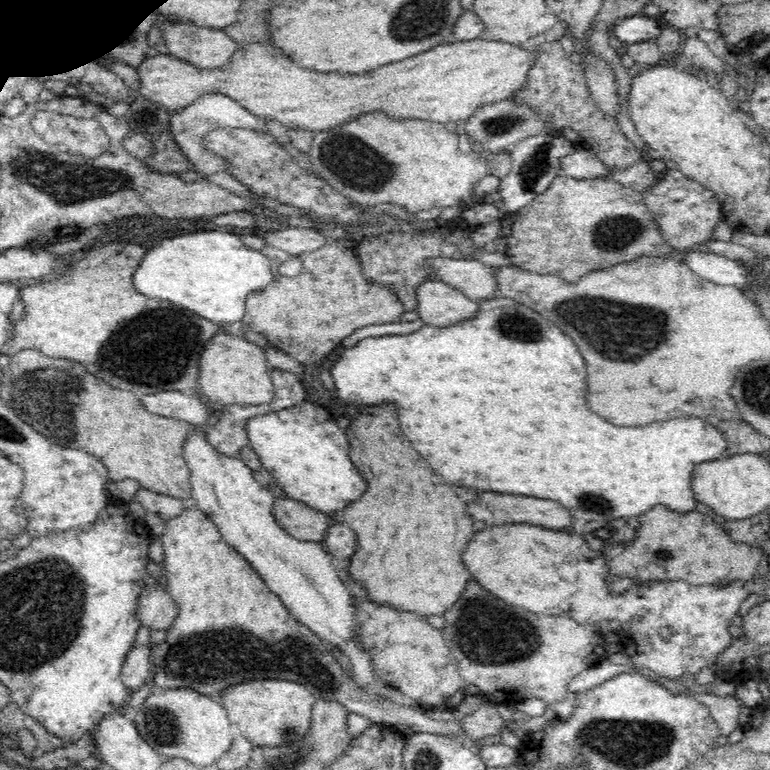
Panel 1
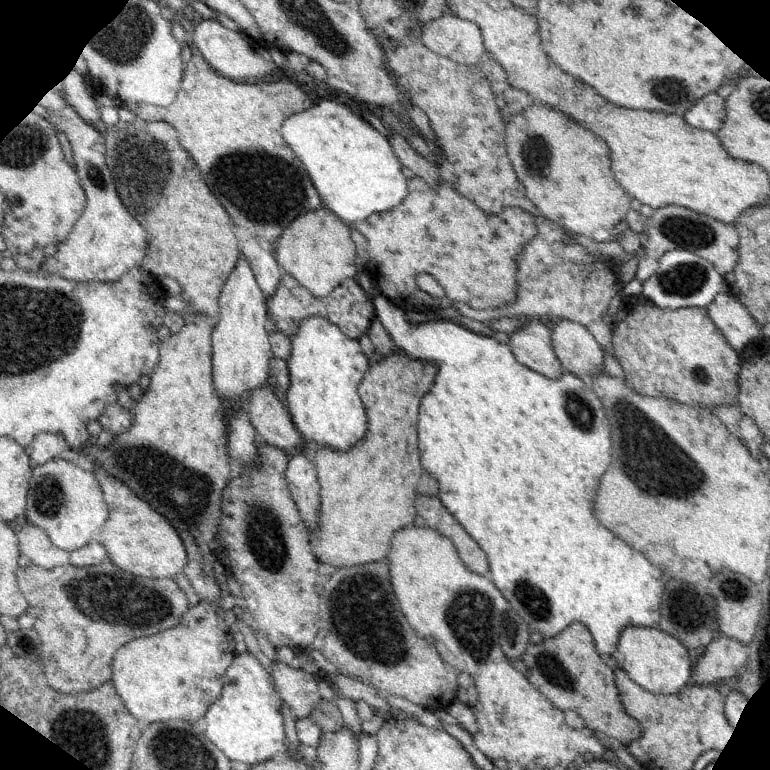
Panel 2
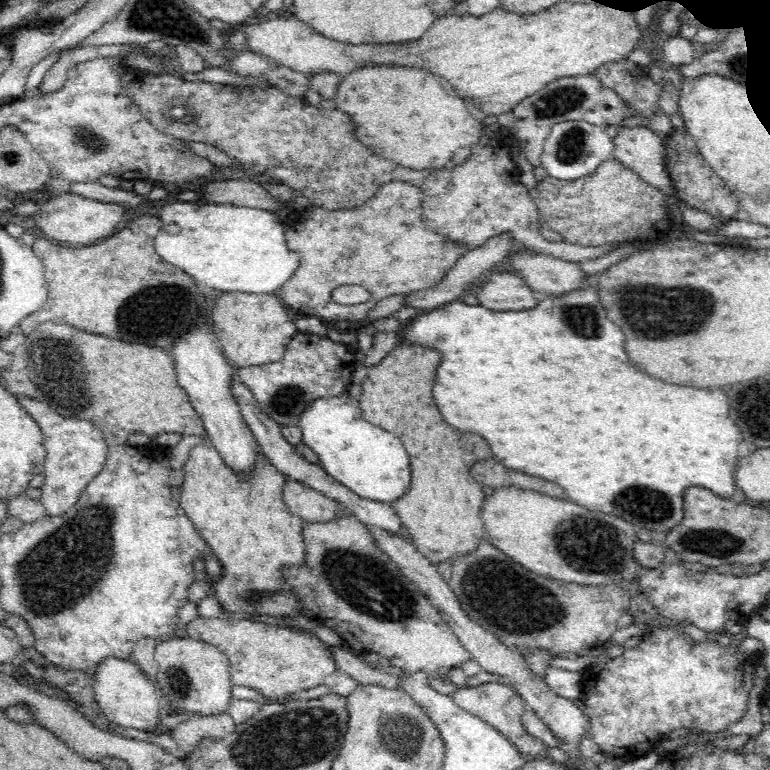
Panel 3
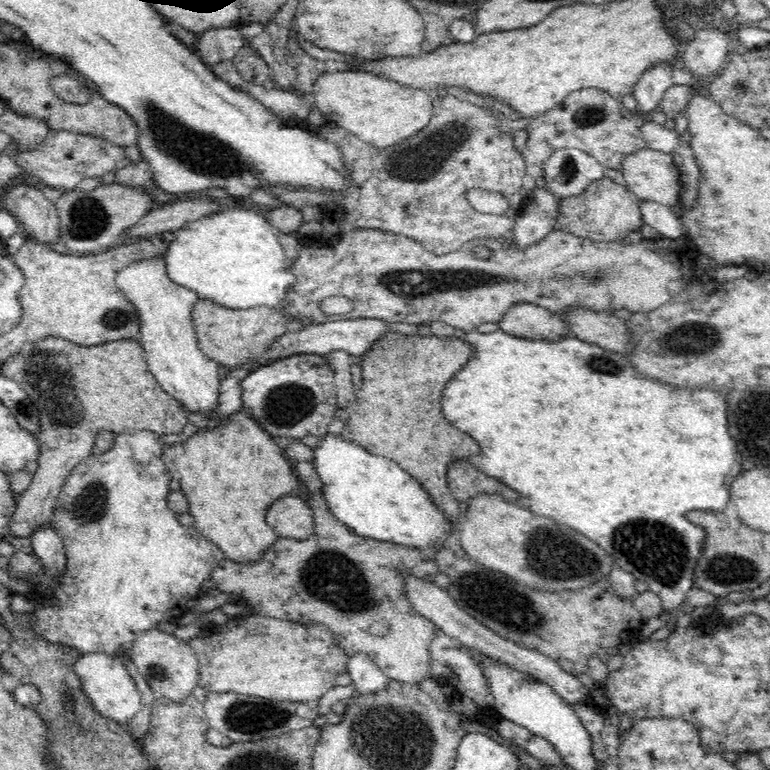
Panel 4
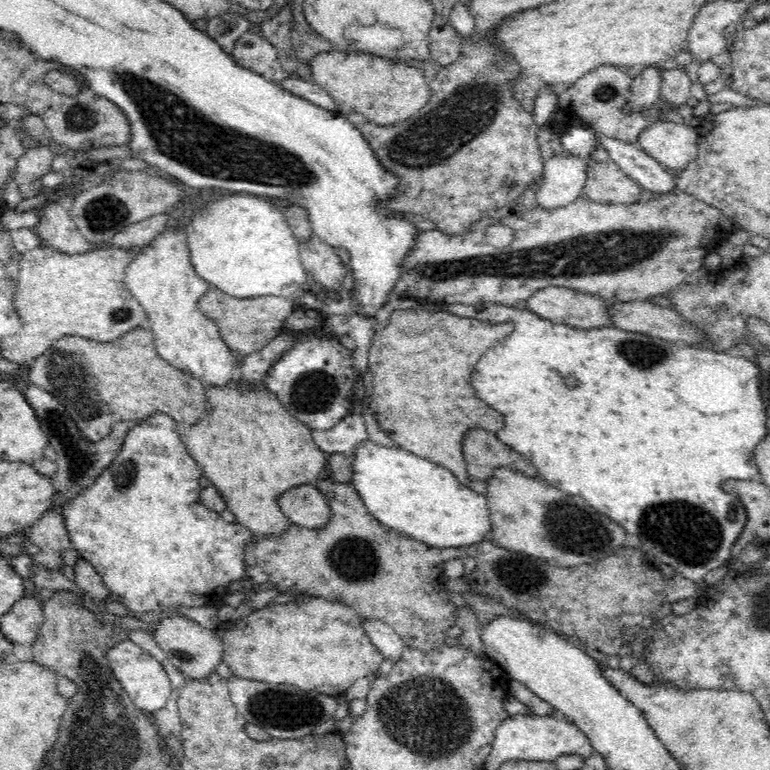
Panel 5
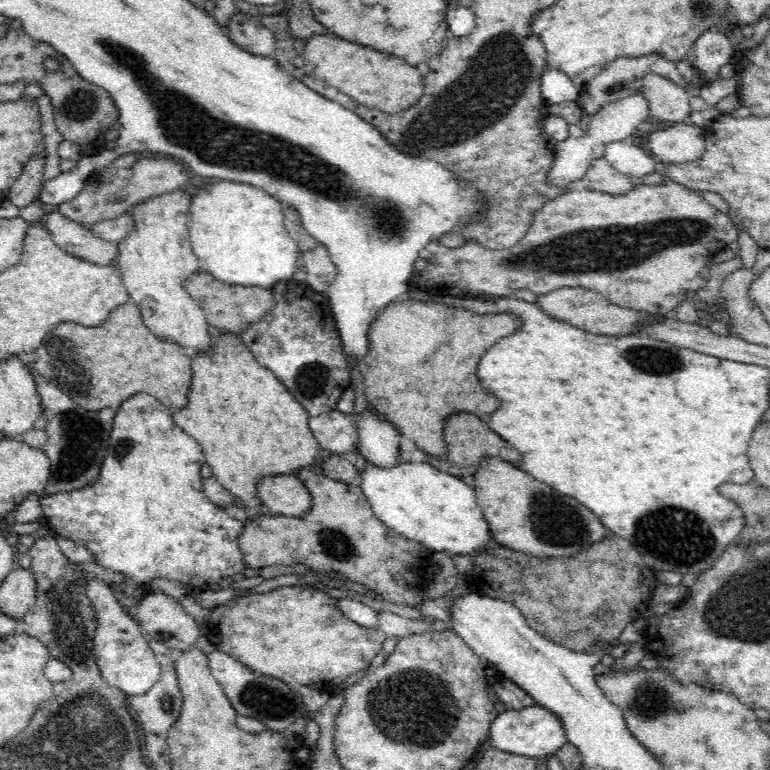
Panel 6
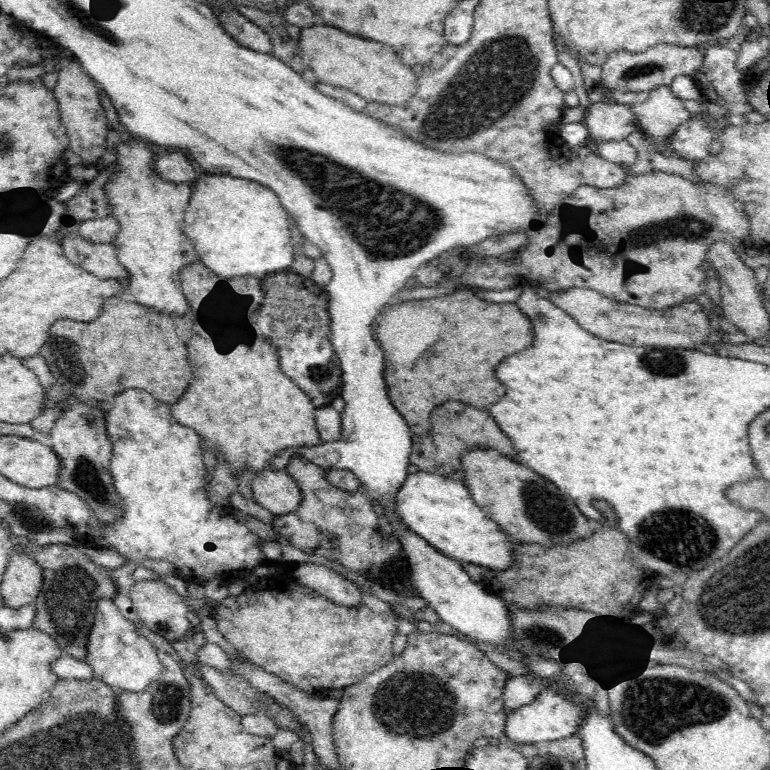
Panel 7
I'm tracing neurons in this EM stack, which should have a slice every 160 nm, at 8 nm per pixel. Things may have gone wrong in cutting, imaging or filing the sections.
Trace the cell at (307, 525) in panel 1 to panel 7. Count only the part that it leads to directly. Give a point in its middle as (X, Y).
(277, 491)

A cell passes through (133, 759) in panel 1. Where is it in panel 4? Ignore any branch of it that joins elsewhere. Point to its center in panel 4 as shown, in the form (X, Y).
(115, 695)

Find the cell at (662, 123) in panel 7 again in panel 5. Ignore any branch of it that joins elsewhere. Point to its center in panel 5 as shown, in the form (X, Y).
(676, 86)

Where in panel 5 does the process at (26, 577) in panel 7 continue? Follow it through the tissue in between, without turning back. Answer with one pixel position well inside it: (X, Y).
(21, 626)

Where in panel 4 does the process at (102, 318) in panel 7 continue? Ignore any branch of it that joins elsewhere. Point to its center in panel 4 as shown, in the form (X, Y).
(79, 392)

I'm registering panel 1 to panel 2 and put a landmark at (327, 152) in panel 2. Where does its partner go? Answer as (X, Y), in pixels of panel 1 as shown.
(179, 279)

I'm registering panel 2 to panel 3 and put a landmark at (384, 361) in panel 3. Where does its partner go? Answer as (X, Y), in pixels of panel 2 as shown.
(408, 348)

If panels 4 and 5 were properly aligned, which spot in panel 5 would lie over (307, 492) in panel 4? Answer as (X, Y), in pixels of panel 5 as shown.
(328, 481)

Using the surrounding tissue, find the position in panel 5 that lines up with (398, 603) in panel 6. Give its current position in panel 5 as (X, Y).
(411, 608)

